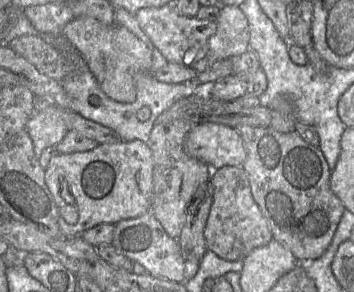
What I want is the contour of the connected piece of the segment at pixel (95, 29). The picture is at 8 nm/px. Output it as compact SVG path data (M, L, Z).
M82 16L70 21L62 35L84 58L102 91L111 99L121 103L133 103L137 98L134 76L149 73L152 67L152 51L126 27L105 25L95 18Z

